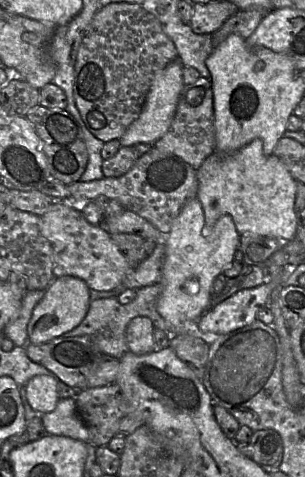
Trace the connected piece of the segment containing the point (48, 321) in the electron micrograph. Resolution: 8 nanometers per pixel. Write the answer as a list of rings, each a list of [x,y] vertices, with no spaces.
[[[73,276],[55,278],[33,309],[27,325],[28,342],[46,344],[76,328],[85,318],[90,302],[91,290],[83,280]]]

